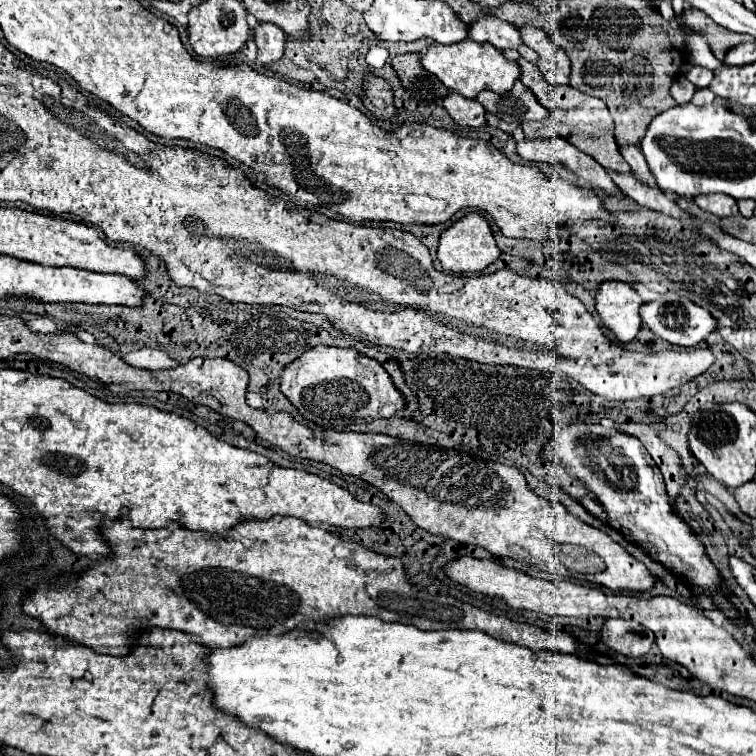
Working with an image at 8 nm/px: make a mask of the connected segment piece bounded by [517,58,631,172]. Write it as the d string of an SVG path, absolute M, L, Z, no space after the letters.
M523 58L517 60L519 66L521 66L521 82L535 94L535 98L545 106L545 108L551 108L551 116L543 122L527 122L523 124L523 132L527 138L549 138L553 134L559 132L559 124L561 124L561 118L563 114L567 112L567 140L579 148L581 152L589 154L591 158L595 158L603 168L607 170L613 170L613 172L629 172L629 164L623 160L621 152L619 152L619 146L613 138L613 118L605 106L603 100L599 98L593 98L589 94L583 94L571 86L551 86L543 80L539 68Z

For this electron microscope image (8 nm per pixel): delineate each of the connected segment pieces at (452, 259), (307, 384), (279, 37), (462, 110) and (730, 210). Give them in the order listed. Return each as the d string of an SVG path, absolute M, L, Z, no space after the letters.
M467 214L461 220L457 220L453 226L449 226L439 240L439 250L437 250L437 258L441 262L441 266L449 272L481 272L485 270L491 262L495 262L499 258L501 250L495 244L495 238L491 234L489 222L479 216L479 214Z
M315 346L307 352L303 352L299 358L295 358L291 364L287 364L287 368L281 374L281 392L285 394L285 398L297 408L297 412L317 424L317 426L349 426L349 424L359 424L359 422L371 422L377 418L391 418L395 416L397 410L405 410L405 402L401 392L393 386L389 374L385 372L385 368L357 352L355 348L333 348L333 346Z
M257 22L253 32L257 42L259 64L277 62L285 50L285 40L287 40L285 32L281 28L275 28L275 24L263 24L263 22Z
M451 92L443 98L443 108L459 126L477 128L485 124L485 110L477 100L467 100L461 94Z
M703 194L703 196L695 196L693 200L701 210L711 212L719 218L729 218L739 212L737 202L727 194Z

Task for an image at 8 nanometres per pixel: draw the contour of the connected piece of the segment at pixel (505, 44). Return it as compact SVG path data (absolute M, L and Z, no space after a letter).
M493 14L479 16L479 20L471 22L467 28L469 28L467 38L475 40L475 42L489 42L499 50L517 48L521 44L519 30L515 26L511 26L509 22L499 20Z

